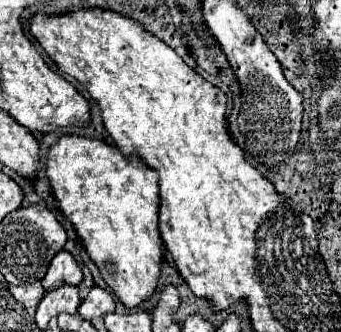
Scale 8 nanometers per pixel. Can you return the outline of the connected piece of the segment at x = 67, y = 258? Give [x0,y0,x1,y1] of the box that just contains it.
[41,250,83,290]

